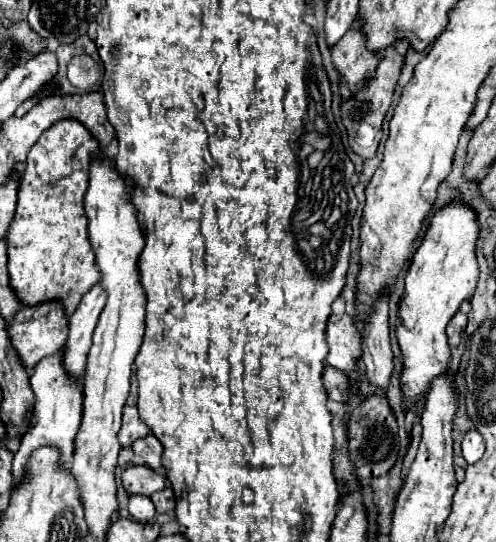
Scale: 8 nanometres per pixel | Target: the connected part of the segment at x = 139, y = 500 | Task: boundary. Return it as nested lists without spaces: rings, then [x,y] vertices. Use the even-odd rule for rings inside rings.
[[[132,495],[130,503],[128,503],[128,511],[140,523],[148,523],[156,515],[156,509],[152,507],[150,497],[144,497],[144,495]]]

